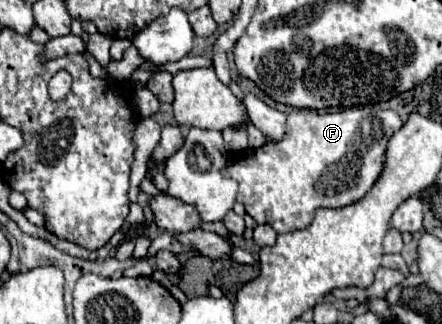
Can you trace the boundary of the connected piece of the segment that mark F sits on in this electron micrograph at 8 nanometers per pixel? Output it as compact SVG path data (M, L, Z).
M371 104L342 109L329 107L322 111L293 109L287 115L287 131L283 139L265 139L265 143L259 149L247 149L239 153L239 159L227 165L223 173L239 183L239 203L245 205L245 211L259 225L271 225L275 233L305 229L311 225L317 209L347 207L351 203L361 201L369 193L369 189L383 173L387 143L401 127L403 121L393 109L375 109Z

